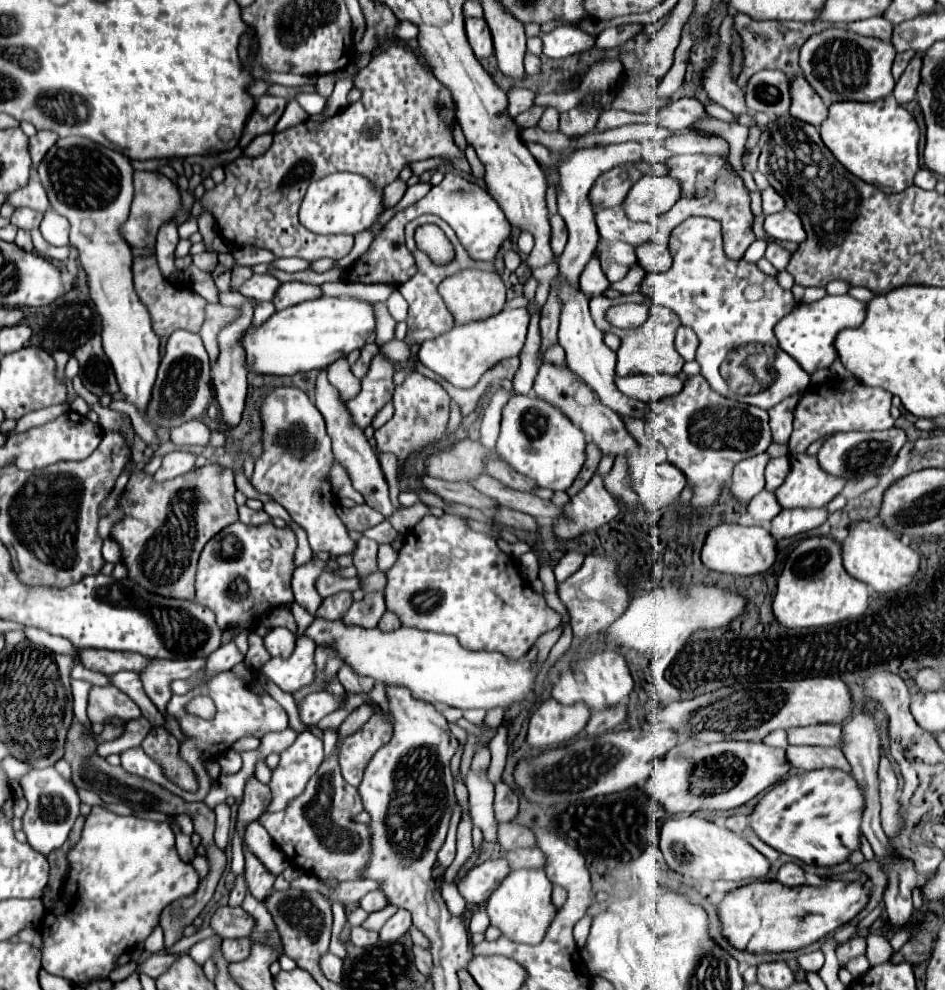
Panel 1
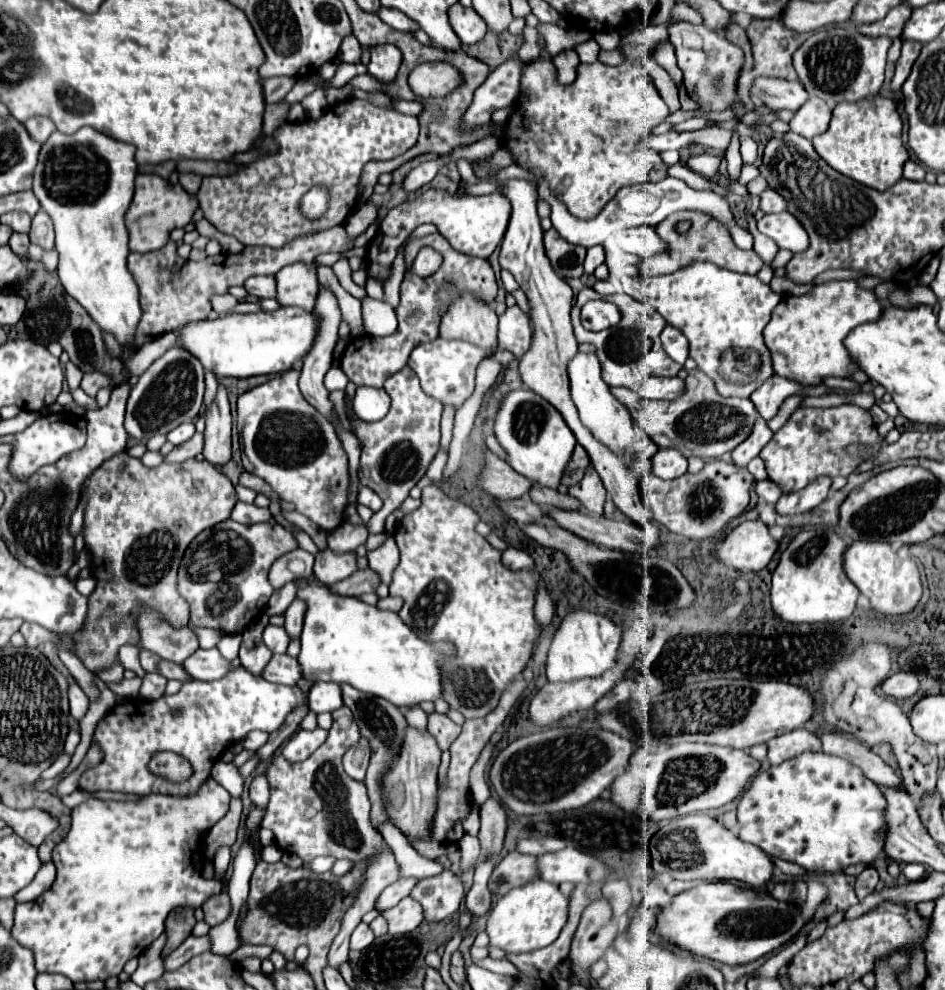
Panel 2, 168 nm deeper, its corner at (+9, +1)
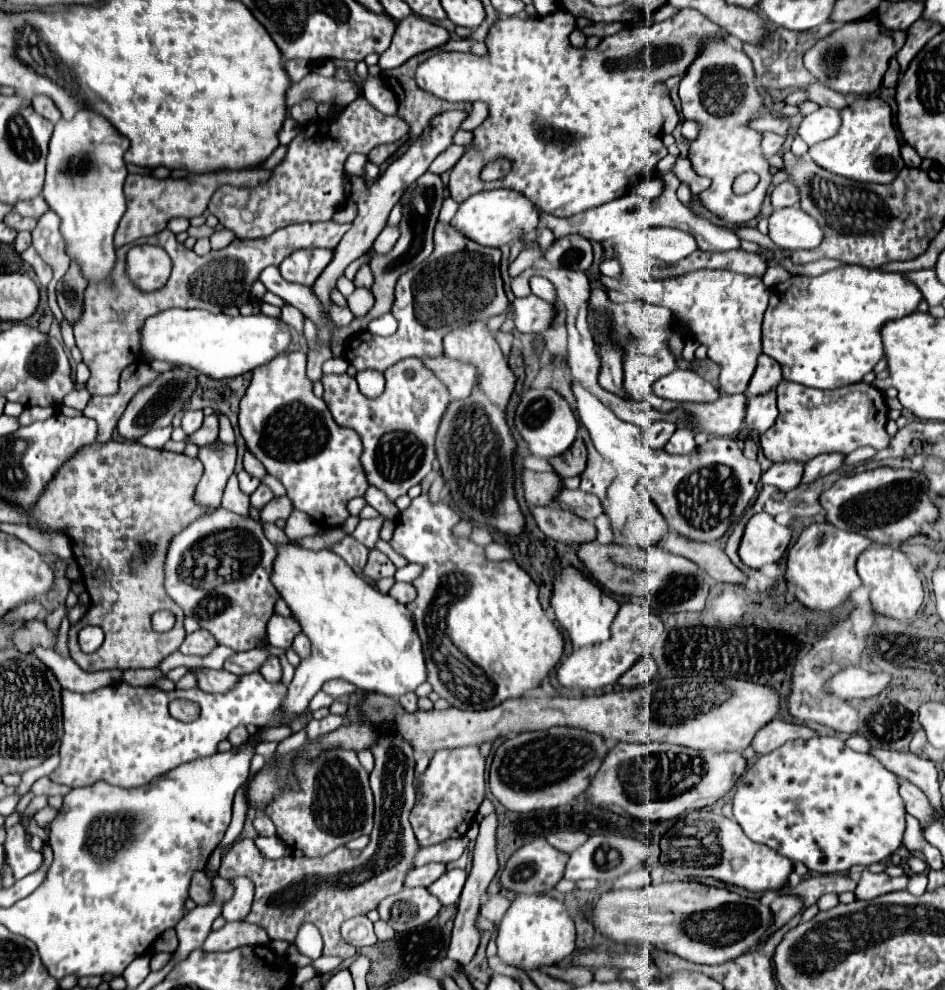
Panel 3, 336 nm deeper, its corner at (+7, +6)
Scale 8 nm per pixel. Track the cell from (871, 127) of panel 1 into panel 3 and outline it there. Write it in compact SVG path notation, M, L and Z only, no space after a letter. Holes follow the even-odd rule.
M856 99L846 109L842 109L840 131L822 143L810 147L808 155L818 167L832 171L834 175L844 175L846 179L856 179L862 183L892 183L898 171L904 167L900 157L900 141L892 123L892 111L882 99Z

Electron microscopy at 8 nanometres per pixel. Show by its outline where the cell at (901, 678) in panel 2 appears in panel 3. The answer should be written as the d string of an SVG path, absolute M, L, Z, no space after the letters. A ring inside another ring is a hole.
M846 667L826 683L826 691L840 699L862 699L878 695L886 689L890 675L870 673L860 667Z

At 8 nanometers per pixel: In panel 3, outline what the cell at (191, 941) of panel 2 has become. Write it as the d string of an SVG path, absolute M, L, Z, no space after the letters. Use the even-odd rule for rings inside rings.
M234 921L234 923L226 923L218 931L210 931L202 949L204 951L228 951L228 949L236 949L242 945L268 945L268 943L270 943L270 937L262 927L254 923Z

